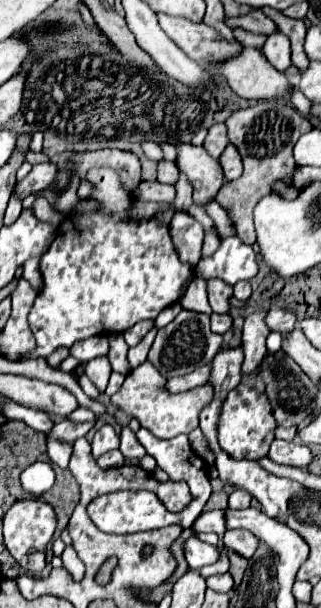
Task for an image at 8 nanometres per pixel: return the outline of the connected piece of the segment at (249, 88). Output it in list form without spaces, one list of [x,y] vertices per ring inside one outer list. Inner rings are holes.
[[[245,47],[239,57],[209,67],[225,75],[229,87],[245,99],[285,99],[291,89],[287,77],[273,69],[257,49]]]

